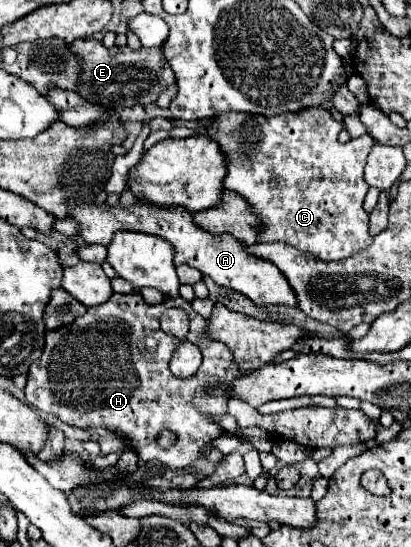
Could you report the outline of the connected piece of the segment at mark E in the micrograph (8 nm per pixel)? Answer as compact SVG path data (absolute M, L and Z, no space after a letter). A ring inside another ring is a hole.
M78 39L72 45L78 59L82 59L82 75L78 77L78 95L90 103L98 103L102 107L134 107L134 105L150 105L156 97L172 83L176 83L174 71L168 67L162 49L138 49L132 51L128 45L106 49L96 39Z

